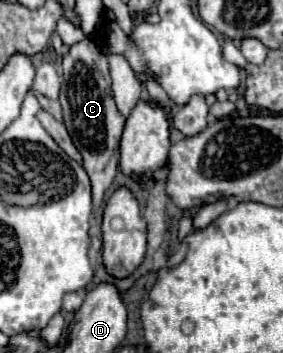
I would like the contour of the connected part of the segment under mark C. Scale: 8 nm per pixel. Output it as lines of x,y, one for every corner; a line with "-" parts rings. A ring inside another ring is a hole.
84,39
70,47
70,51
62,57
62,77
64,85
60,89
60,103
64,111
64,125
82,155
82,167
86,169
92,181
92,203
94,211
102,205
106,191
110,189
114,175
118,171
118,143
124,131
124,117
118,111
112,87
110,87
110,71
108,71
108,57
102,49
92,41

